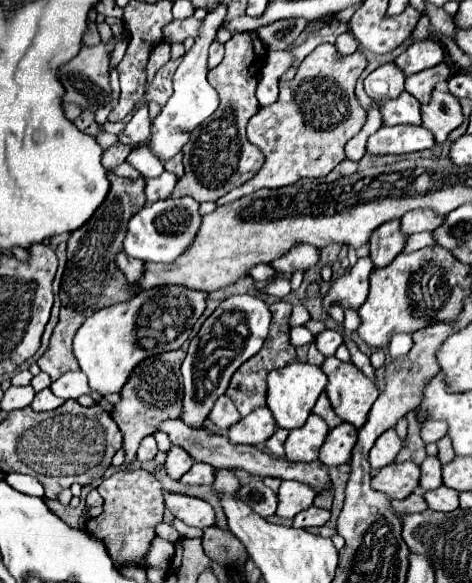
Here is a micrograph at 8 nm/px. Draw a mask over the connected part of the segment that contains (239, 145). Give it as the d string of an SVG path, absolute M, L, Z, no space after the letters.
M254 31L234 35L224 47L226 55L222 63L208 71L208 83L218 91L220 107L192 131L188 143L182 147L184 175L178 179L172 197L188 195L196 201L218 201L234 187L252 179L264 163L260 149L252 147L246 139L246 123L260 107L254 91L258 85L258 73L266 61L266 49Z

